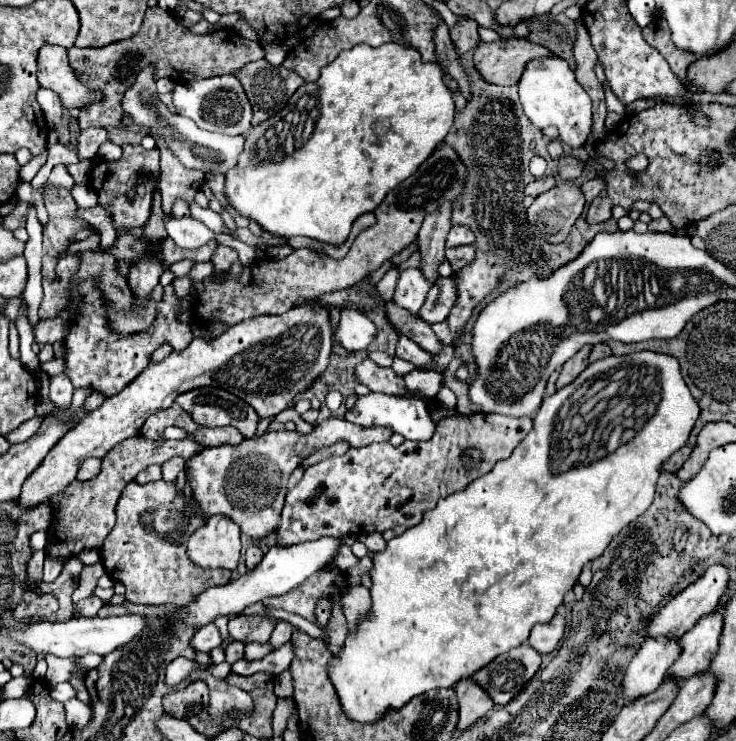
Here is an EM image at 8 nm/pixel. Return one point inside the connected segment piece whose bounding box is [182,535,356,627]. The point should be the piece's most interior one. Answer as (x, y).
(283, 568)

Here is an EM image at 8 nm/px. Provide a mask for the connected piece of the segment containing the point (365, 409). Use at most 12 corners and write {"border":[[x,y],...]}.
{"border":[[384,393],[358,397],[344,419],[390,425],[410,441],[436,429],[426,401]]}

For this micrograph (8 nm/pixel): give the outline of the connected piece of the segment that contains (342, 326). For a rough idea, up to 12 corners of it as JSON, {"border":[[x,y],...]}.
{"border":[[344,309],[334,341],[348,353],[376,337],[374,323],[356,309]]}

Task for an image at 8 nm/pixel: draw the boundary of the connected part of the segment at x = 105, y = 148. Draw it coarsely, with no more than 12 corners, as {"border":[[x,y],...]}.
{"border":[[106,141],[100,145],[98,155],[106,161],[118,161],[122,149]]}

